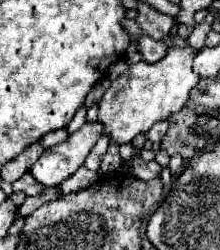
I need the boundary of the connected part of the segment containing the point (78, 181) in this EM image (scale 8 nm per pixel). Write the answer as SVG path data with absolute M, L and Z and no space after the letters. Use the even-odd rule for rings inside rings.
M79 167L79 171L75 171L69 179L65 179L61 185L59 185L59 189L63 191L63 195L67 195L67 193L71 193L71 191L81 191L81 189L85 189L85 187L91 187L93 183L97 183L99 181L99 173L93 173L93 171L89 171L87 167Z

